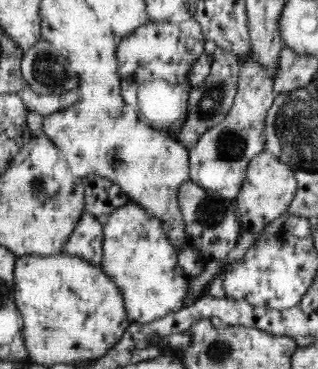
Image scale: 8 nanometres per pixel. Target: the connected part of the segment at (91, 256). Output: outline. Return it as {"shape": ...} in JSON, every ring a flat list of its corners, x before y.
{"shape":[[83,213,64,244,64,252,98,266,103,257,103,224,92,214]]}

